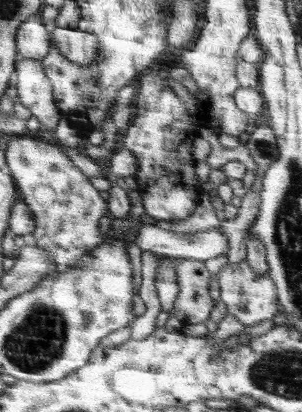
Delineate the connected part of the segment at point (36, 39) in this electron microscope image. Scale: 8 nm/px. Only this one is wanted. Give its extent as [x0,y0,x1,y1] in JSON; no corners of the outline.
[18,17,53,61]

